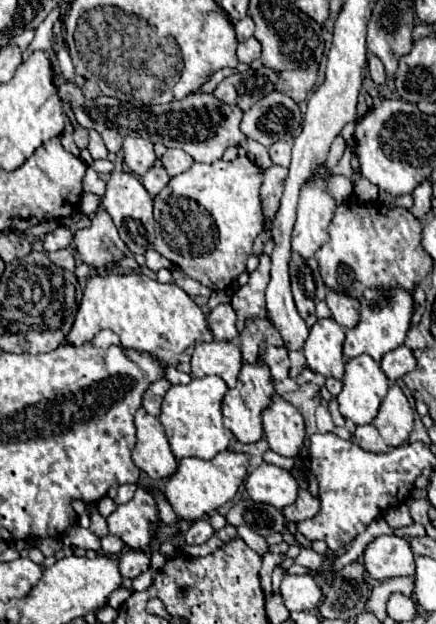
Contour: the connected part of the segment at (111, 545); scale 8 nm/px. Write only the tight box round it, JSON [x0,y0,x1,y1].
[102,535,124,555]

